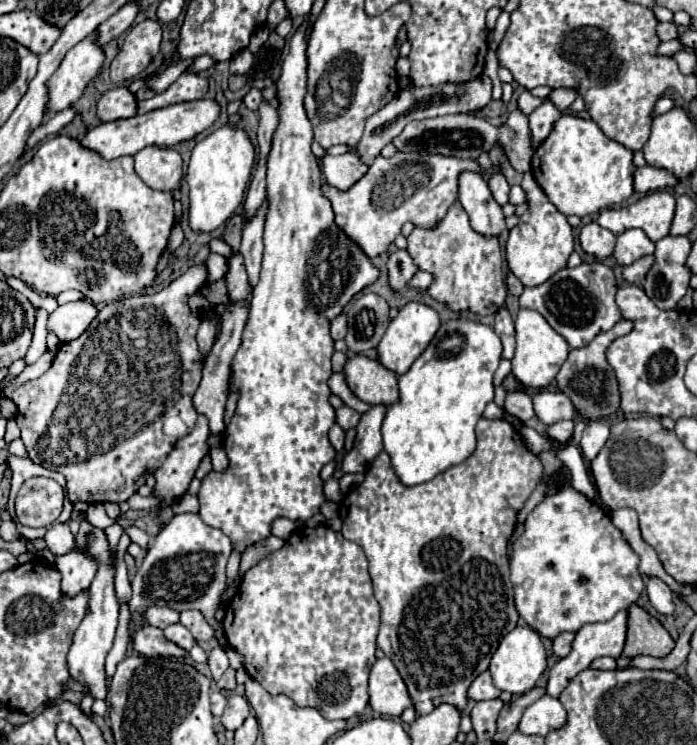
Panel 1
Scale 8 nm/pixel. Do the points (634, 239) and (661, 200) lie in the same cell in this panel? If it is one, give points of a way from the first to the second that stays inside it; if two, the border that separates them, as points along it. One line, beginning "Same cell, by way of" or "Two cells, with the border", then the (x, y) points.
Two cells, with the border (617, 235), (623, 234), (623, 232), (626, 232), (627, 230), (633, 228), (640, 228), (655, 243)

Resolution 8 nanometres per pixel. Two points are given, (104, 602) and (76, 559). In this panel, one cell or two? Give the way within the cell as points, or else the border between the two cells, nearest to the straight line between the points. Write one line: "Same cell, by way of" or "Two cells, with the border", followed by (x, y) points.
Two cells, with the border (75, 547), (87, 552), (97, 563), (97, 573), (88, 591)

